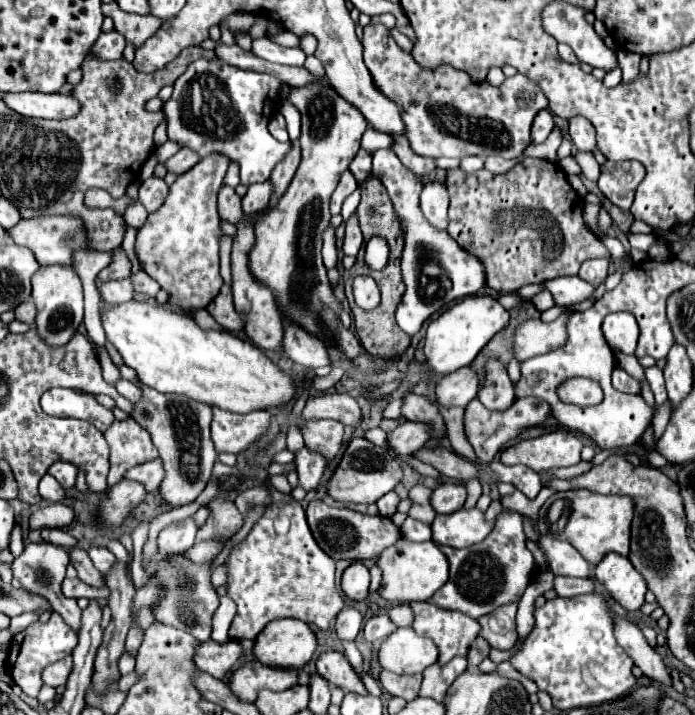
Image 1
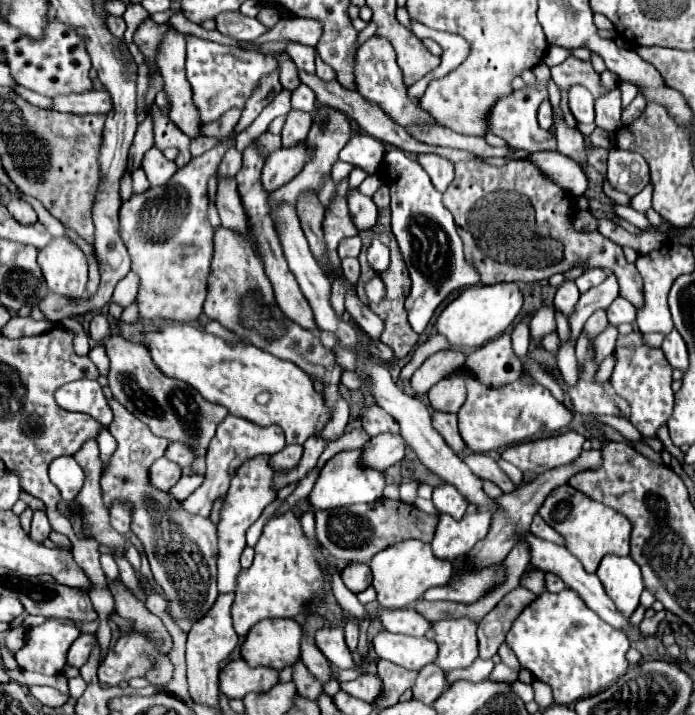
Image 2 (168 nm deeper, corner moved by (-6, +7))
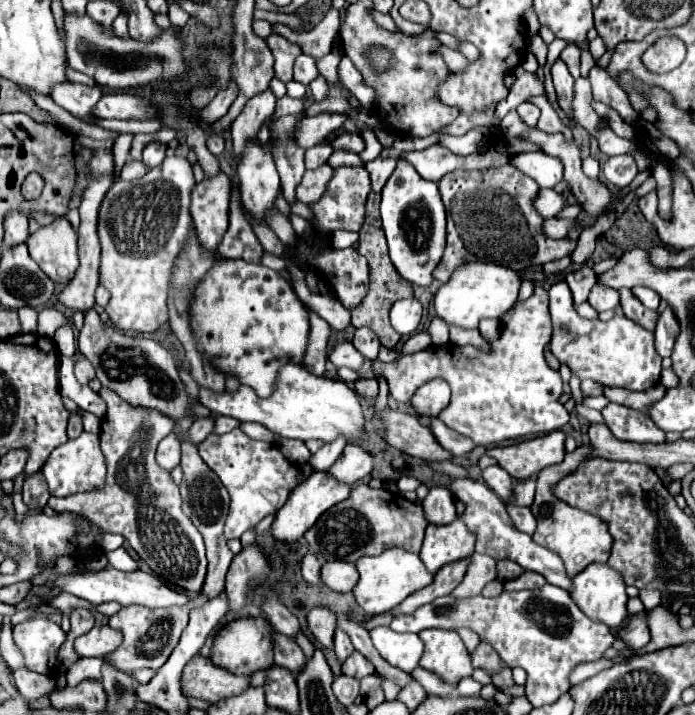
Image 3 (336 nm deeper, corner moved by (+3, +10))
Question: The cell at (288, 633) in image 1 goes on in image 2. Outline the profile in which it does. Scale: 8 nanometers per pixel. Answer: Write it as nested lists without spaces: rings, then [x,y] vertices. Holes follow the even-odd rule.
[[[264,619],[258,621],[246,635],[240,655],[246,663],[252,663],[252,667],[272,667],[276,671],[296,663],[300,659],[300,637],[302,627],[294,619]]]

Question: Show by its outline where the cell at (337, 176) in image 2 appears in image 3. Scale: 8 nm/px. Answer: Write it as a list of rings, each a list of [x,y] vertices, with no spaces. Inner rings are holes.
[[[333,152],[329,162],[327,162],[331,168],[339,168],[339,166],[361,166],[361,158],[357,154],[351,154],[351,152]]]

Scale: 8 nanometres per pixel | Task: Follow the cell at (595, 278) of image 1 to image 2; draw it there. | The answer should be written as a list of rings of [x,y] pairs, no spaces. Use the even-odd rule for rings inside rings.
[[[586,269],[586,271],[576,279],[576,285],[578,285],[580,293],[584,293],[584,291],[588,291],[590,287],[600,285],[604,279],[606,279],[606,273],[604,273],[602,269]]]

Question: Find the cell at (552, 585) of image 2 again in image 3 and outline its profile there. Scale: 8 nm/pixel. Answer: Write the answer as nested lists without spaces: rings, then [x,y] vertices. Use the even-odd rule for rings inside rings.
[[[523,572],[519,578],[507,580],[505,590],[531,590],[531,588],[541,588],[545,582],[547,580],[543,580],[543,576],[539,576],[537,572]]]

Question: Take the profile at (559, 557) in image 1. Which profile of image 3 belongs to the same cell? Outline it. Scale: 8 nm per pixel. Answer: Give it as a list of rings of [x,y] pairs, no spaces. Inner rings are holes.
[[[507,506],[507,512],[511,512],[511,520],[515,520],[515,526],[521,530],[521,532],[527,532],[527,534],[533,534],[535,528],[537,528],[537,522],[531,514],[529,508],[519,508],[519,506]]]

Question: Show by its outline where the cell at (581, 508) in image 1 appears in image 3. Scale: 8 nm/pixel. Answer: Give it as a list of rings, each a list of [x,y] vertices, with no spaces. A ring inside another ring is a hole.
[[[555,466],[543,470],[537,476],[537,494],[535,502],[531,504],[531,512],[537,520],[533,540],[537,544],[543,544],[545,548],[559,552],[559,556],[563,556],[563,562],[567,564],[567,574],[577,576],[583,568],[587,568],[587,564],[593,564],[595,560],[609,560],[613,546],[611,534],[607,524],[599,516],[593,516],[591,512],[573,508],[571,504],[559,500],[553,494],[553,486],[555,486]]]

